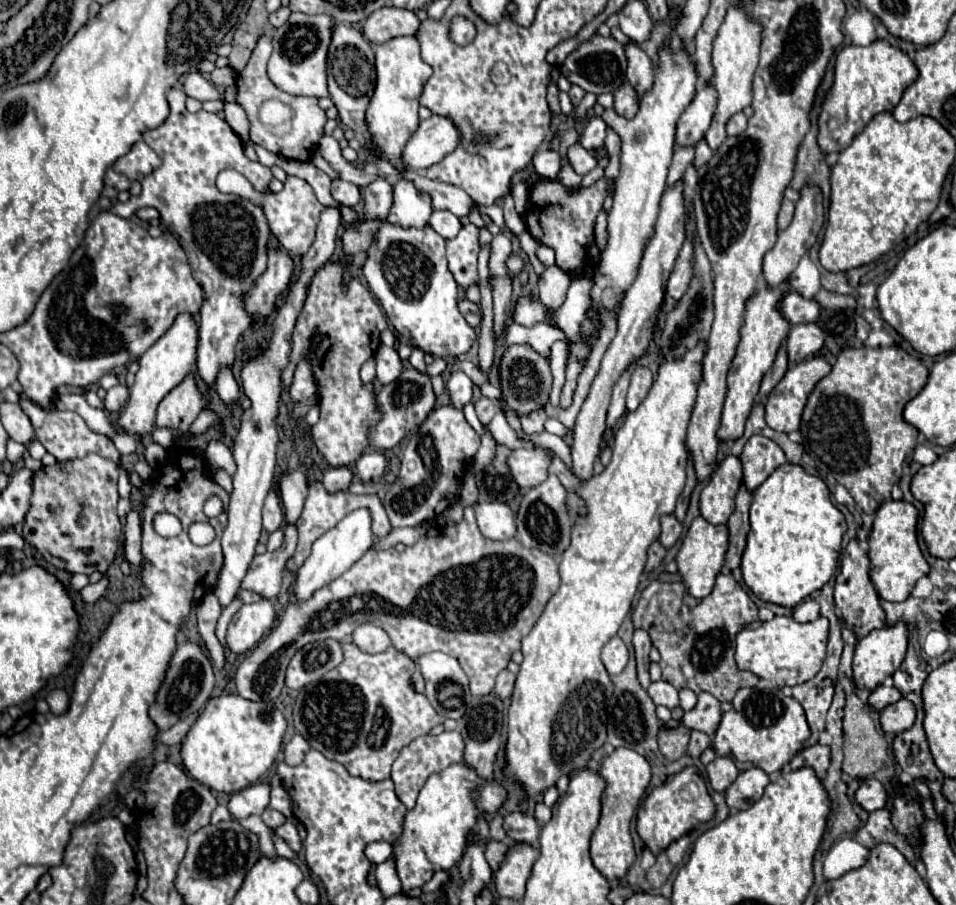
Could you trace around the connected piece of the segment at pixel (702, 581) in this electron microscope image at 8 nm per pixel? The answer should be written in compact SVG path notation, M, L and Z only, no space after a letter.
M695 517L683 543L681 549L675 557L675 563L679 567L679 573L683 577L685 587L689 589L689 593L697 599L707 597L713 591L715 585L715 577L721 573L723 563L725 563L725 551L729 547L729 531L727 525L711 525L709 521L705 521L703 517Z

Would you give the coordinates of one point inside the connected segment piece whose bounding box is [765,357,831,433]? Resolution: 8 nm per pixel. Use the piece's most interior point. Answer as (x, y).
(785, 403)

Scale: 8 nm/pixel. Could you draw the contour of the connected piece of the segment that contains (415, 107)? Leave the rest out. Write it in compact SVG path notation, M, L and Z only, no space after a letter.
M395 37L375 49L377 83L367 109L367 129L371 143L387 161L403 161L403 147L419 127L419 95L433 69L423 63L415 37Z

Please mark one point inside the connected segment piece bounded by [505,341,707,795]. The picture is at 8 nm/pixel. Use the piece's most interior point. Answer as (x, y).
(557, 716)

